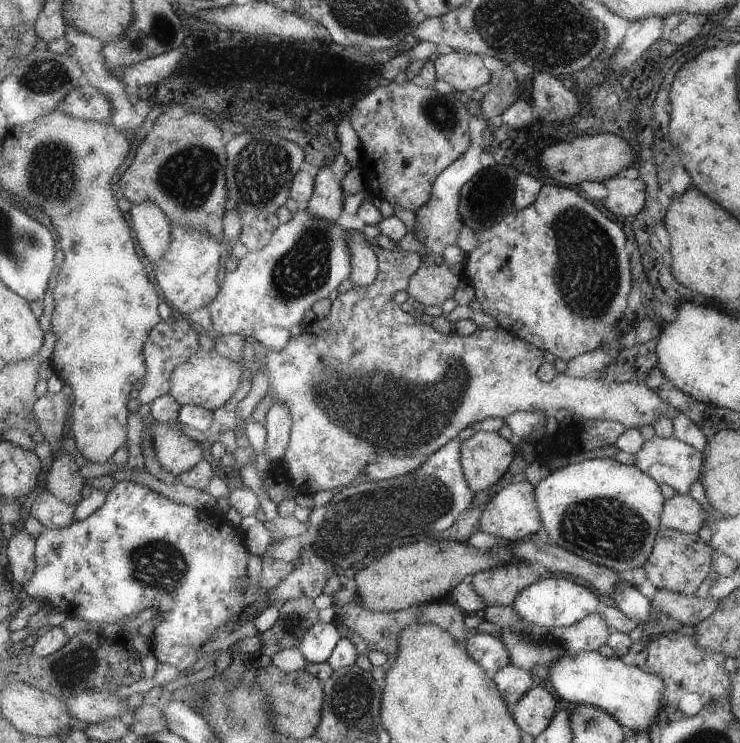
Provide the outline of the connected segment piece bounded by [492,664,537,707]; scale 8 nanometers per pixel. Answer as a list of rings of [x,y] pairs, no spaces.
[[[515,664],[502,668],[492,677],[509,707],[519,702],[537,684],[533,674]]]

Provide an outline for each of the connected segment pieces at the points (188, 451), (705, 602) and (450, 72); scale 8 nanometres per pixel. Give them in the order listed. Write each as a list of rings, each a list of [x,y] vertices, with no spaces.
[[[178,418],[153,426],[153,446],[163,469],[176,477],[203,461],[201,444],[180,429]]]
[[[657,589],[652,598],[653,608],[664,616],[678,620],[683,625],[696,625],[709,618],[717,610],[720,601],[709,596],[674,593],[667,589]]]
[[[451,50],[450,53],[438,55],[434,60],[438,78],[448,82],[455,90],[465,92],[465,90],[484,90],[488,82],[491,82],[492,73],[483,58],[475,53]]]

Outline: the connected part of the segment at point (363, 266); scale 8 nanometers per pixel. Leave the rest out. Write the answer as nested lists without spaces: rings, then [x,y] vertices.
[[[352,230],[350,245],[354,258],[354,269],[350,280],[355,286],[368,287],[377,280],[380,271],[378,254],[362,232]]]

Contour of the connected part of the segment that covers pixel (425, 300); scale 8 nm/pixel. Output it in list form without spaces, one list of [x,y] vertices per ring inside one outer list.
[[[447,262],[442,265],[421,265],[411,277],[409,296],[423,306],[442,306],[453,298],[464,274],[457,274]]]

